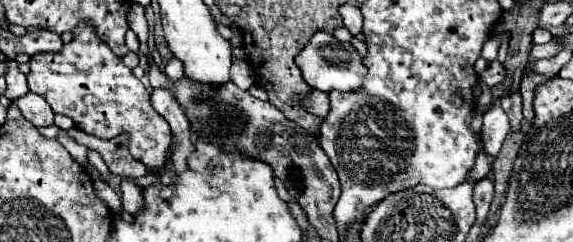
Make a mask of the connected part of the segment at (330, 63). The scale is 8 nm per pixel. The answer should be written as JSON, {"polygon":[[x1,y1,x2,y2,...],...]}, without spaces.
{"polygon":[[317,32,317,34,311,36,311,40,305,44,305,48,297,54,297,66,301,68,305,82,311,88,323,90,323,92,357,90,357,88,361,88,361,80,363,80,363,74,365,74,363,58,355,52,355,48,349,42,339,42,329,32]]}

